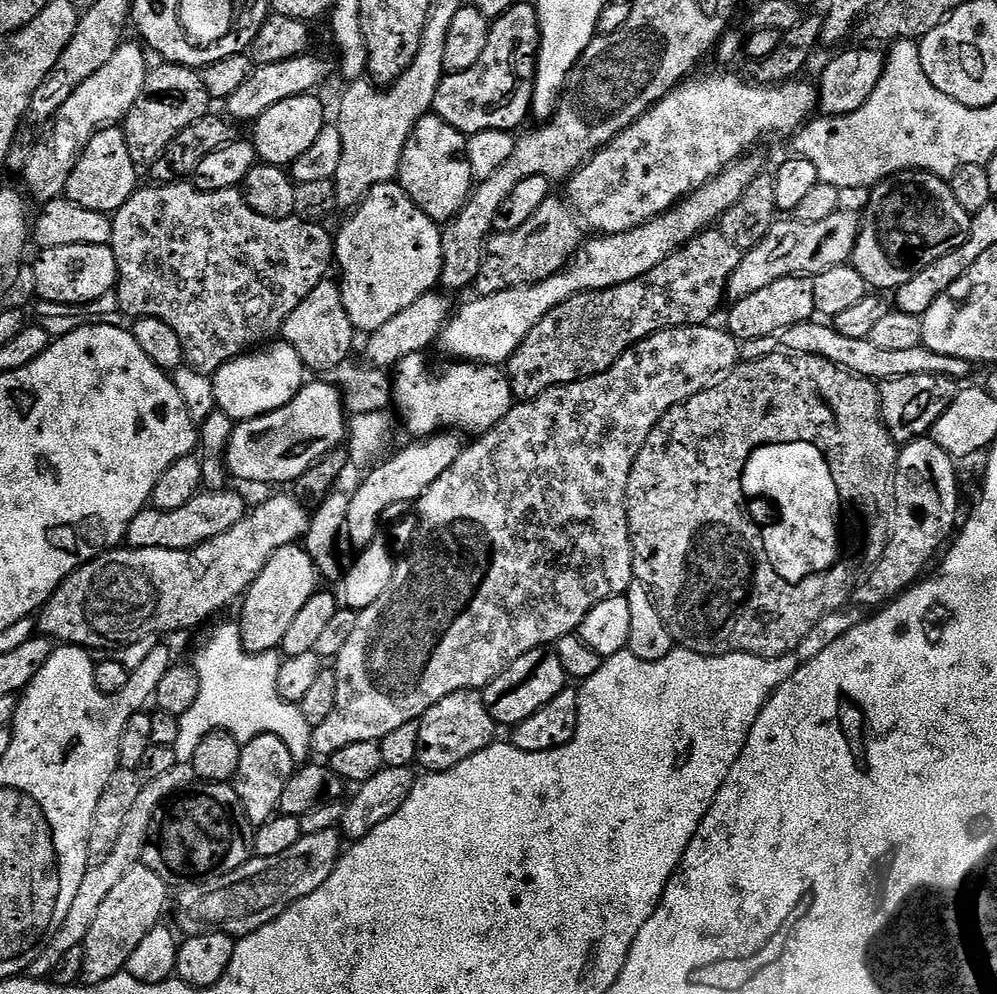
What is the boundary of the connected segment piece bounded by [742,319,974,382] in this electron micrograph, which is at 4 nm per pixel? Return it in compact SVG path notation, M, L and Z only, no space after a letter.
M815 319L807 320L801 324L790 326L781 332L770 334L766 338L754 338L743 341L742 356L744 360L757 360L763 356L768 356L771 352L800 353L802 355L821 356L830 362L845 368L848 372L856 376L864 376L868 380L883 382L902 378L903 376L917 376L926 374L927 376L949 376L957 382L963 380L971 374L974 364L971 360L962 358L952 358L946 354L934 354L929 348L918 347L914 350L882 350L882 346L874 346L872 339L845 338L843 334L838 334L831 323L816 324Z

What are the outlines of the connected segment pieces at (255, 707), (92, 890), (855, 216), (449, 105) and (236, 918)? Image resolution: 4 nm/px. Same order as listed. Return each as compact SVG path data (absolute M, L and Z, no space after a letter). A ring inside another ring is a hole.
M239 623L220 624L212 637L196 652L194 667L200 679L198 702L180 717L175 747L185 761L191 762L194 750L212 732L229 732L235 740L247 742L262 734L282 738L286 750L297 762L313 755L314 727L303 716L300 704L286 702L278 694L278 670L281 657L275 651L249 652L240 637ZM308 756L308 757L307 757Z
M180 762L174 770L170 770L170 774L162 774L162 778L154 778L141 787L138 802L134 802L134 806L130 806L130 810L124 813L124 826L115 833L112 852L89 867L88 873L82 878L82 886L78 886L78 898L74 898L74 906L70 906L70 914L66 914L66 922L53 936L48 949L32 963L30 972L33 977L51 977L51 972L67 958L68 952L74 951L75 948L77 951L83 945L90 926L94 926L94 918L98 918L98 906L106 902L106 894L110 894L110 890L114 890L114 886L122 882L122 874L126 874L126 870L134 867L143 857L144 846L148 842L157 812L161 811L162 805L169 797L183 793L189 786L197 783L197 780L196 771L192 769L191 763Z
M848 206L830 214L830 218L822 218L822 222L802 222L795 218L777 219L766 238L762 238L762 242L741 255L738 270L734 270L728 283L727 299L732 302L741 300L754 294L754 290L762 290L762 286L770 286L770 282L778 282L782 278L815 278L832 267L847 265L854 254L861 219L861 213L851 212Z
M517 2L491 21L486 48L478 62L469 69L445 75L432 103L435 115L465 134L482 131L511 133L524 119L529 119L539 53L540 19L536 5Z
M336 832L305 833L294 846L274 858L253 855L230 874L185 885L179 891L181 894L176 906L179 931L187 937L222 932L233 938L242 938L266 926L294 902L323 888L342 855L342 836Z

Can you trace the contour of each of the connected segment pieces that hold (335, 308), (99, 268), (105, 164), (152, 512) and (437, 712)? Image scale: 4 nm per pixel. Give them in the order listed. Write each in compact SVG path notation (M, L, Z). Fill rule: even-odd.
M325 278L291 312L280 331L283 341L294 346L307 369L327 372L351 357L356 331L342 303L340 285Z
M58 246L46 248L31 265L34 270L36 296L48 304L92 304L115 289L120 271L114 250L102 246Z
M123 127L104 128L90 138L90 146L86 146L86 150L80 154L74 174L70 174L70 182L66 182L64 196L70 202L78 202L78 206L86 206L86 210L114 214L126 206L128 199L136 192L136 172L138 165L130 158Z
M204 490L199 496L190 498L182 510L158 510L151 506L144 508L130 522L130 530L126 537L129 548L161 548L162 550L186 550L205 544L210 538L218 538L218 534L226 534L246 514L244 500L236 492L229 490Z
M479 691L455 692L442 698L426 714L421 716L418 730L418 754L416 755L419 767L428 769L429 773L444 772L447 768L458 766L458 762L466 762L482 749L490 747L497 739L498 725L486 710L483 695Z

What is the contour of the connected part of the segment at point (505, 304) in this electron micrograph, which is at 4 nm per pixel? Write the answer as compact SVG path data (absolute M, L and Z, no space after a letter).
M752 159L737 160L709 184L703 184L698 191L685 196L672 211L663 212L634 230L613 236L600 234L592 238L596 240L589 239L580 245L571 262L561 272L542 282L502 290L489 296L477 295L476 300L469 304L461 308L459 305L440 333L439 347L444 347L448 358L460 362L503 365L512 357L514 350L522 346L526 334L530 334L530 330L534 330L534 326L538 326L538 322L542 322L550 310L562 306L562 302L583 292L622 286L626 282L634 282L634 278L642 274L650 274L650 270L654 270L654 266L662 263L671 252L683 248L695 236L715 225L724 212L730 210L738 198L742 198L746 186L750 186L750 182L761 175L759 162Z

